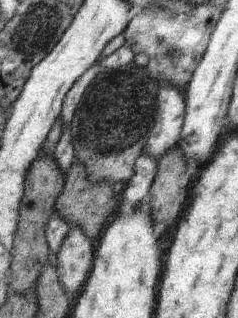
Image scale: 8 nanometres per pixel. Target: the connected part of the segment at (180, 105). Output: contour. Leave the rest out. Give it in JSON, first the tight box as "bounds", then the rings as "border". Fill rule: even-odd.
{"bounds":[144,84,185,161],"border":[[[164,84],[159,89],[156,99],[156,128],[150,132],[144,152],[155,161],[159,161],[180,140],[185,115],[185,98],[182,90],[174,85]]]}

